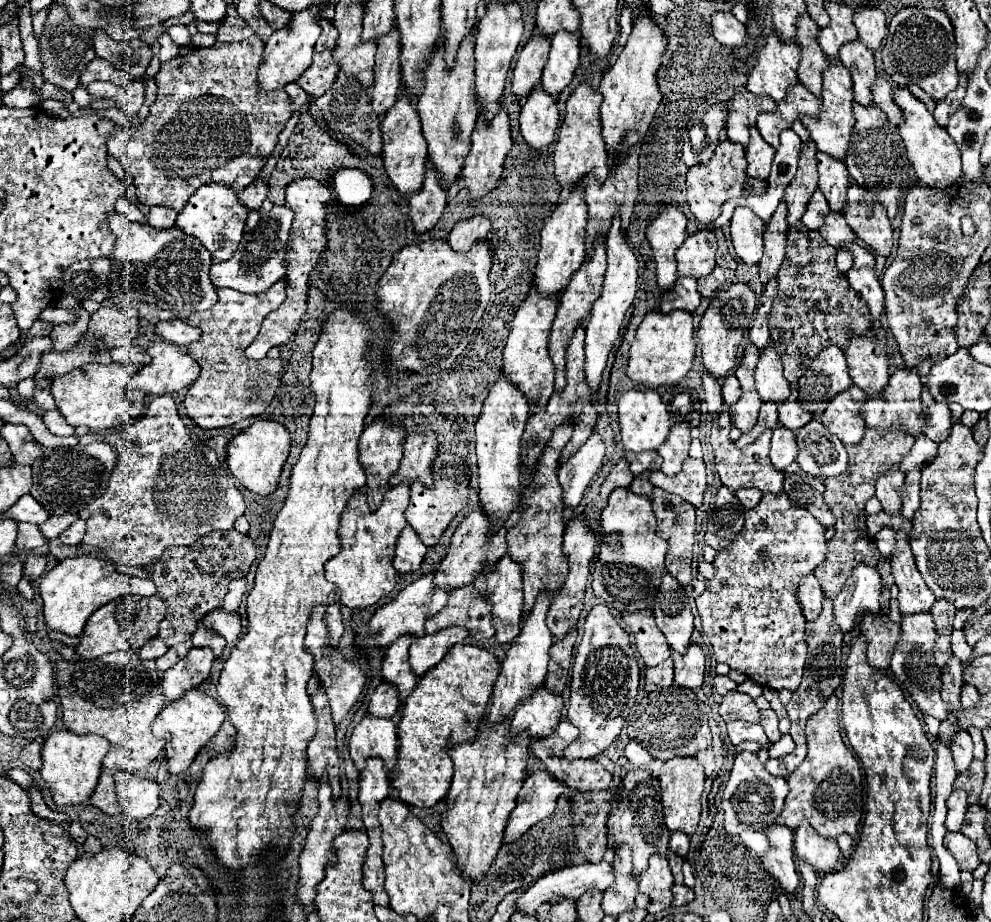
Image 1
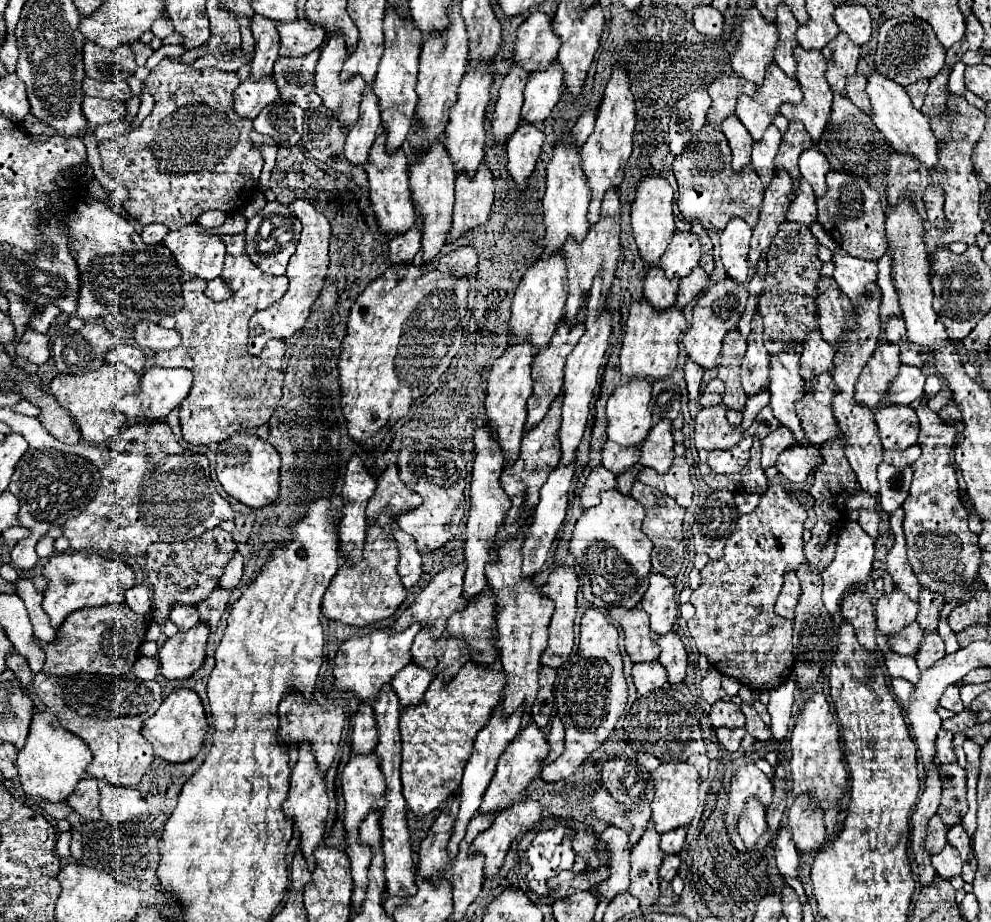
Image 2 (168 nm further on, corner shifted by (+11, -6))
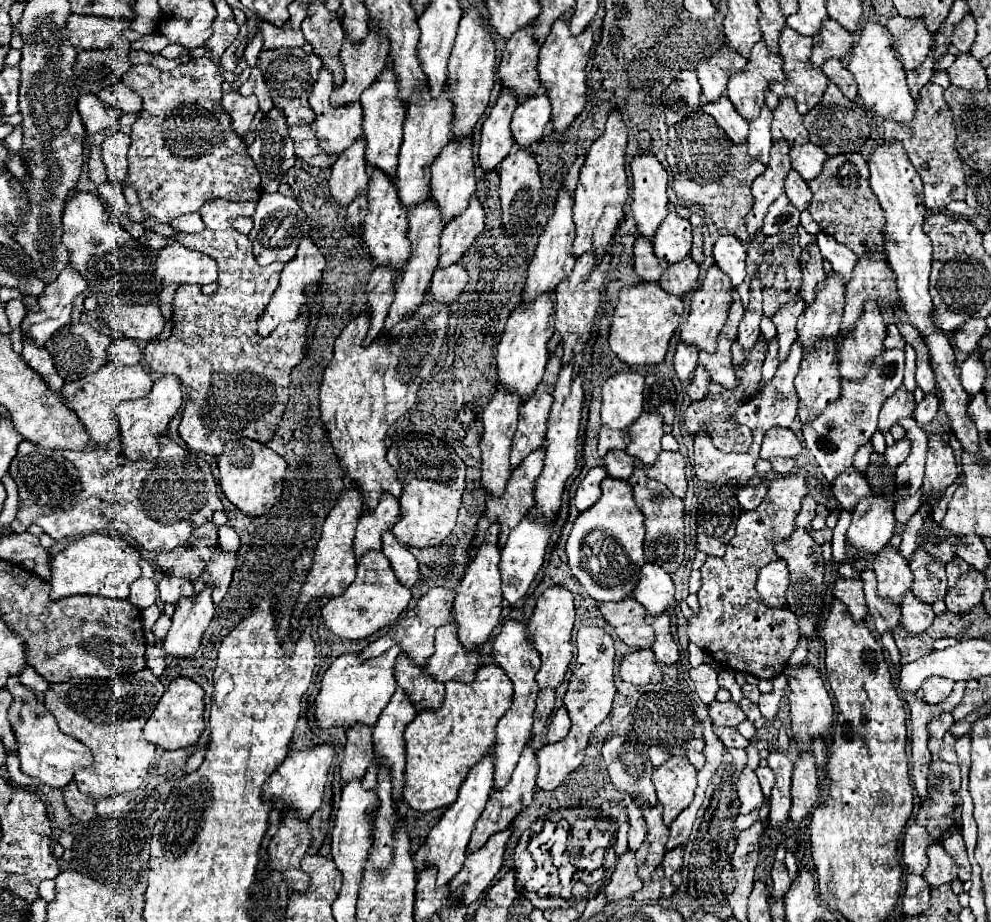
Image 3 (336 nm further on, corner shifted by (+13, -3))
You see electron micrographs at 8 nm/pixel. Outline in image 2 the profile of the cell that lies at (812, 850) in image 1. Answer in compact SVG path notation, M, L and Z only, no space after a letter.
M799 796L789 808L789 826L793 830L793 842L799 852L815 854L825 842L823 810L813 804L809 796Z

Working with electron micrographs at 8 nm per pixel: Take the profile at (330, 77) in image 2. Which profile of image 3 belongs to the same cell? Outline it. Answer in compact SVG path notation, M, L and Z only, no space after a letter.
M321 67L319 71L319 79L311 91L311 97L309 97L309 105L311 109L315 111L315 135L319 137L319 143L321 147L329 153L329 155L339 155L341 151L345 151L357 137L363 135L363 129L361 129L361 121L363 121L363 111L361 111L361 101L355 101L355 103L347 103L347 105L341 105L341 107L333 107L331 101L329 101L329 95L333 91L335 83L333 83L333 73L327 71L325 67Z

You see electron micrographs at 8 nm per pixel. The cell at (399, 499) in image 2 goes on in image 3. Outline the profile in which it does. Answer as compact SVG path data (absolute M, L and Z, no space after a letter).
M383 493L377 507L363 511L363 517L359 519L357 535L353 541L355 555L361 557L369 549L381 551L381 535L401 519L403 519L403 513L399 507L399 499L389 493L387 495Z

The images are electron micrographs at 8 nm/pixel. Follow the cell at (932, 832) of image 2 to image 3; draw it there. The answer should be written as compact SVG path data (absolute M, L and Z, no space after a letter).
M911 823L905 829L903 835L903 863L907 865L909 871L923 873L923 869L929 863L927 849L933 843L929 831L925 827L919 827L919 823Z

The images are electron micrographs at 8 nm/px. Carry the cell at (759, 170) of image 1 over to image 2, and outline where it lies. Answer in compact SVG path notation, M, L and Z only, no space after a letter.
M731 116L721 124L721 132L727 136L731 152L733 152L733 170L741 170L745 164L751 162L751 146L753 138L749 136L747 128L741 124L739 118Z

